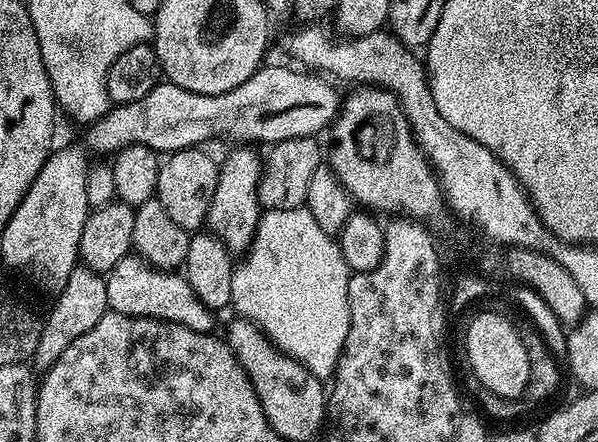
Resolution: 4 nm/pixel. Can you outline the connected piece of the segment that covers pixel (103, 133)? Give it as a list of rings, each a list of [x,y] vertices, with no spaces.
[[[262,65],[251,77],[243,80],[239,88],[231,88],[231,92],[222,94],[191,92],[187,88],[179,88],[173,82],[162,80],[140,100],[131,100],[131,104],[113,106],[109,109],[98,122],[92,123],[86,129],[89,131],[85,134],[85,142],[97,156],[105,156],[101,154],[113,156],[125,146],[146,146],[158,152],[172,152],[209,144],[205,142],[211,141],[212,138],[230,138],[233,144],[257,144],[253,142],[272,144],[292,138],[312,138],[320,135],[319,132],[324,126],[325,129],[332,127],[333,119],[339,113],[339,94],[337,98],[337,90],[332,86],[334,85],[332,81],[316,73],[294,68],[292,65],[289,65],[290,67],[269,65]]]

